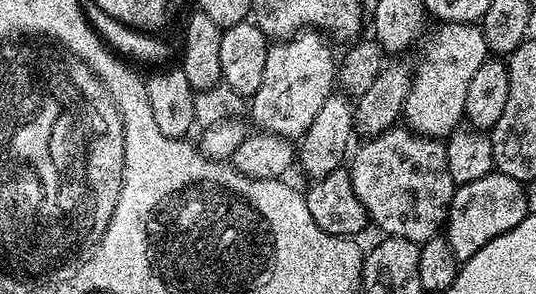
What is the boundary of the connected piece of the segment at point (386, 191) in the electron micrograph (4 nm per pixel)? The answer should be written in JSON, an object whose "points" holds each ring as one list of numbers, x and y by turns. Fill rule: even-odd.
{"points":[[395,126,387,132,381,132,379,136,363,139,361,143,349,157,348,171,352,178,352,190,356,190,356,198,360,198,369,223,373,227,375,224,386,236,408,238,418,245,439,235,446,223,446,216,450,213,450,203,456,187,452,182,452,173,448,171,445,143,433,136,411,132,405,126]]}

